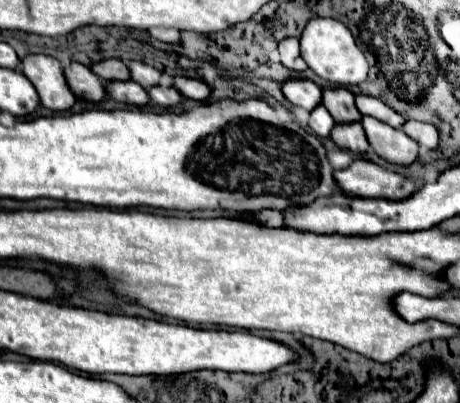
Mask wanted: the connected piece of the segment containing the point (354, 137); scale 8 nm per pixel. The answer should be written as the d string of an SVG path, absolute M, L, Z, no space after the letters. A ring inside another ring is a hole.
M348 123L346 127L336 125L330 139L340 149L346 149L352 153L366 153L368 151L368 141L366 141L366 135L364 135L364 129L360 123Z

